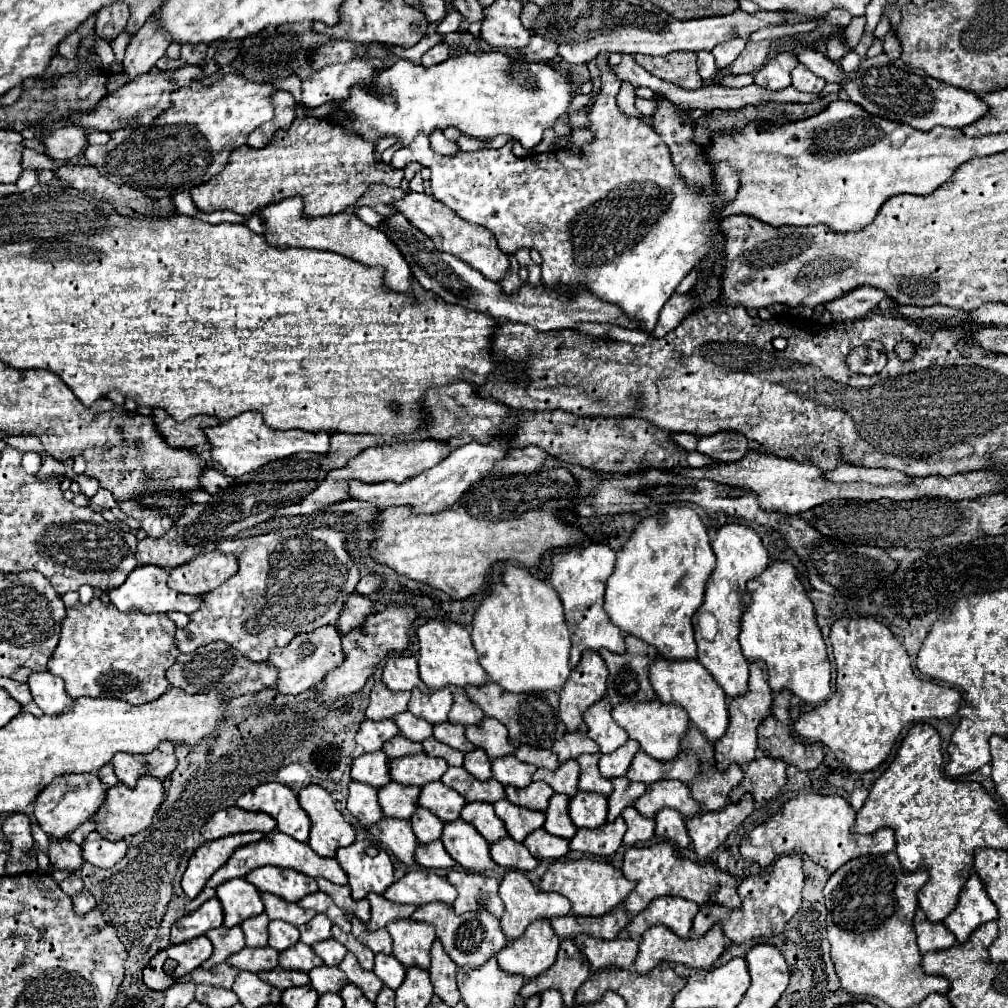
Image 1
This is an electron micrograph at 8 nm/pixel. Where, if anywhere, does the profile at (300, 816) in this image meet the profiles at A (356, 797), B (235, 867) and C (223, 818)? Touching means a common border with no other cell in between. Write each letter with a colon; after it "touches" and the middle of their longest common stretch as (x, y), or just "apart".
A: apart
B: touches (291, 836)
C: touches (259, 811)

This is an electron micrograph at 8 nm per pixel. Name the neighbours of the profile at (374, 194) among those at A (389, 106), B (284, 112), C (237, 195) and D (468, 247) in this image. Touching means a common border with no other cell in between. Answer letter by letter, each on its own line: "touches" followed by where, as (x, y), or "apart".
A: apart
B: apart
C: touches (374, 184)
D: touches (394, 201)

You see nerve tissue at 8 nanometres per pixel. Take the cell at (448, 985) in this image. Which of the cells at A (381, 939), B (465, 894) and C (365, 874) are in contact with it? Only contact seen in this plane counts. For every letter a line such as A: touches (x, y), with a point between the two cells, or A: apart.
A: apart
B: apart
C: apart

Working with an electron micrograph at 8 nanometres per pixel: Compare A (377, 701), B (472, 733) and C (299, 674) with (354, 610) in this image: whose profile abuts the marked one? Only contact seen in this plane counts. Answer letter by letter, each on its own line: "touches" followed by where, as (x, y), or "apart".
A: apart
B: apart
C: touches (337, 629)

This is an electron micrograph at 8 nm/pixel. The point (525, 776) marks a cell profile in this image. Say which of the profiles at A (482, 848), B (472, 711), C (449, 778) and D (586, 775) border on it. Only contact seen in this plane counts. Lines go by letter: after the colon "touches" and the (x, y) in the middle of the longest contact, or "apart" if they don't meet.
A: apart
B: apart
C: touches (499, 781)
D: apart

